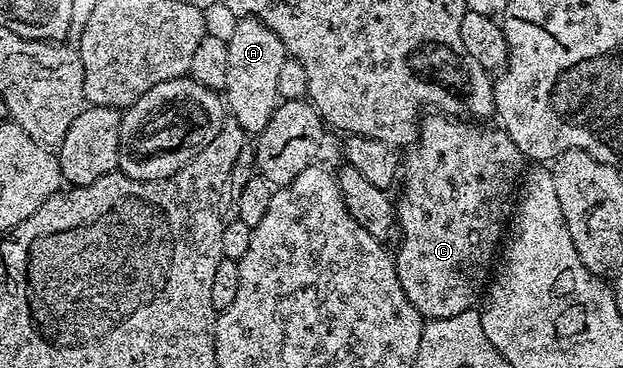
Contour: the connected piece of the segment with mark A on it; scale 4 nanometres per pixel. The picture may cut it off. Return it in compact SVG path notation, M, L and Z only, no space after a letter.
M244 16L238 18L234 23L236 24L230 35L227 35L225 39L227 56L225 60L224 85L221 93L224 106L226 103L231 113L230 118L246 131L246 134L256 135L266 127L266 123L270 119L270 115L277 104L279 97L277 93L277 79L279 65L281 64L281 60L285 57L284 47L282 42L279 41L279 37L275 36L275 33L273 33L271 29L267 29L267 27L257 19Z

